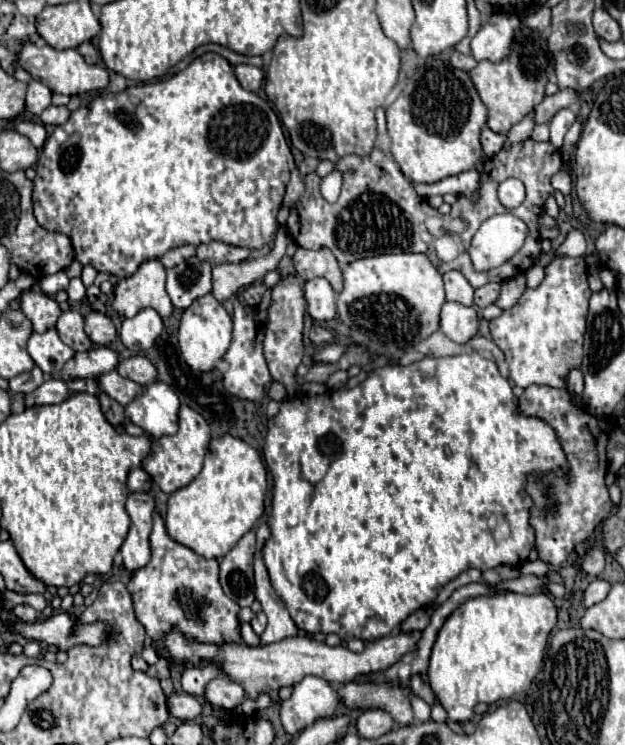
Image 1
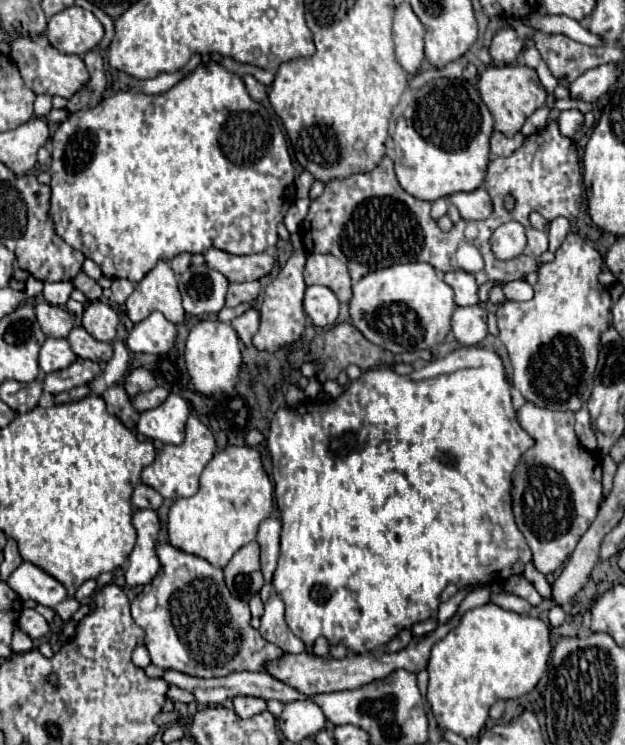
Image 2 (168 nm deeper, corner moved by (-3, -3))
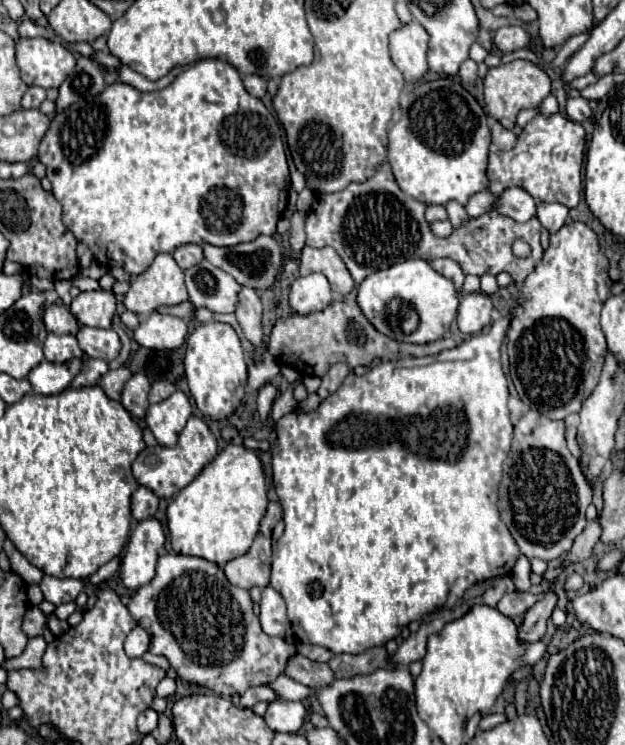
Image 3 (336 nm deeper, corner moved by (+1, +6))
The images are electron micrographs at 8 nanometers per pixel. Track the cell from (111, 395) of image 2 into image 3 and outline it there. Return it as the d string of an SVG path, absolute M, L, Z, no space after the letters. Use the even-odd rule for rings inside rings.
M121 366L117 370L109 370L101 380L99 380L99 386L103 388L103 392L111 398L111 400L121 400L121 390L125 386L125 382L131 378L131 372Z

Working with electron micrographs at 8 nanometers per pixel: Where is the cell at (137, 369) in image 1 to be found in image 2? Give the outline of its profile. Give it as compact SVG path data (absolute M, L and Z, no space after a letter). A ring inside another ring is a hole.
M137 367L137 369L131 369L125 377L125 391L129 393L129 397L137 395L139 391L151 391L157 383L155 383L155 377L143 369L143 367Z

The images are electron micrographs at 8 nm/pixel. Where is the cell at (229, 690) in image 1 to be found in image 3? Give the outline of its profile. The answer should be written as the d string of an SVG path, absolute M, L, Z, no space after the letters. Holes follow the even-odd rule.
M253 686L241 696L241 706L251 708L257 702L275 702L275 700L277 700L277 694L275 694L273 688L269 688L269 686Z

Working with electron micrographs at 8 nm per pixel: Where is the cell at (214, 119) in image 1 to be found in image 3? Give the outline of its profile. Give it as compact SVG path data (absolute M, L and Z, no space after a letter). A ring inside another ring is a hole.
M209 58L209 60L199 60L199 62L195 62L195 64L191 64L191 66L187 66L181 74L177 74L177 78L167 86L167 88L163 88L163 90L155 90L155 92L139 92L137 88L133 88L133 86L129 86L129 84L123 84L123 82L113 82L113 84L109 84L103 92L99 92L95 98L91 98L89 102L87 100L81 100L81 102L75 102L75 104L71 104L69 108L65 108L65 110L61 110L53 120L51 120L51 126L49 126L49 130L47 130L47 134L45 134L45 138L41 140L41 146L39 146L39 156L37 156L37 160L39 162L43 162L45 164L45 168L47 168L47 178L51 180L51 184L53 184L53 196L61 202L61 206L63 206L63 222L65 222L65 226L75 234L75 238L79 240L79 242L83 242L85 246L89 246L89 250L93 252L93 256L95 256L95 260L101 264L101 266L111 266L111 264L119 264L121 268L125 268L131 276L139 276L139 274L143 274L149 266L151 266L151 262L153 262L153 258L157 256L157 254L161 254L161 252L173 252L173 250L177 250L179 246L183 246L183 244L213 244L213 246L235 246L235 244L241 244L241 242L251 242L253 238L257 238L257 236L261 236L261 234L275 234L275 226L277 226L277 220L281 218L281 214L283 214L283 210L285 210L285 206L287 206L287 192L289 192L289 186L291 186L291 182L287 180L289 178L289 170L287 170L287 158L285 158L285 148L283 148L283 142L281 142L281 130L279 130L279 124L277 124L277 120L273 118L273 114L265 108L265 104L259 100L259 98L253 98L253 96L249 96L249 92L245 90L245 86L243 86L243 82L241 82L241 76L239 76L239 72L229 64L229 62L223 62L223 60L215 60L215 58Z

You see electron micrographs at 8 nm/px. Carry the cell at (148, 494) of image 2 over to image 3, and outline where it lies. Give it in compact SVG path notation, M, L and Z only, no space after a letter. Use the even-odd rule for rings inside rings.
M143 486L131 498L131 512L133 512L133 518L137 522L141 522L145 518L151 518L157 512L157 506L159 506L159 498Z

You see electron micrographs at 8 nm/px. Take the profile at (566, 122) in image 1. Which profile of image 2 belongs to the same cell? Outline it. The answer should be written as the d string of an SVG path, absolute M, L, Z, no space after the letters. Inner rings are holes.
M563 111L561 115L559 115L559 131L561 131L561 135L565 135L565 137L569 137L569 139L573 139L573 135L581 129L581 125L583 125L583 113L579 113L579 111Z

